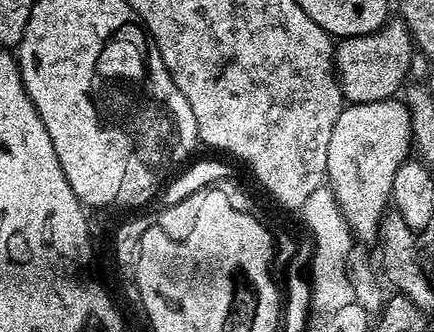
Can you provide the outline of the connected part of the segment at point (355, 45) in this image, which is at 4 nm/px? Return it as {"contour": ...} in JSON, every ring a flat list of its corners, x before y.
{"contour":[[400,19,389,20,372,33,343,38,335,46,334,64,345,102,356,105,395,98,409,80,408,68,412,65,412,53,414,54,412,33]]}

